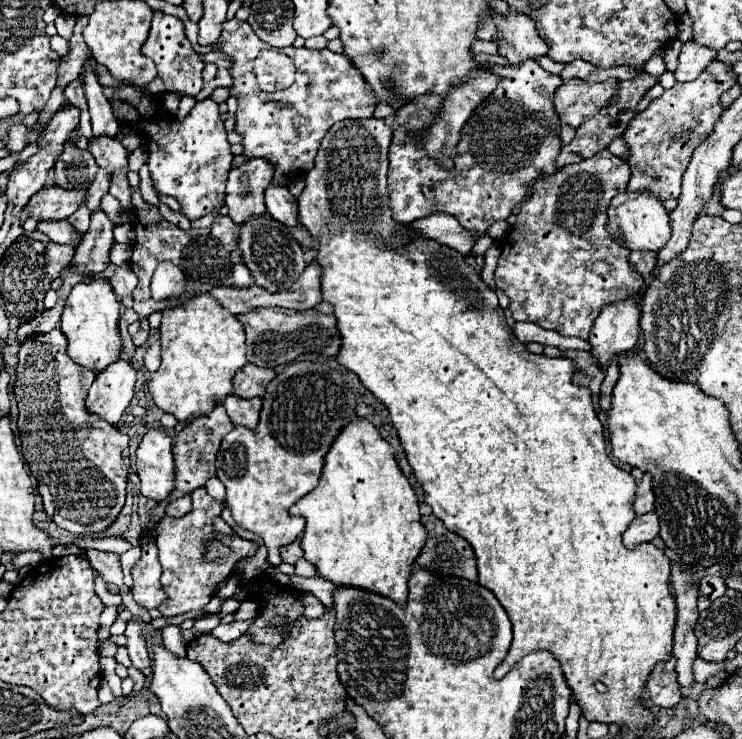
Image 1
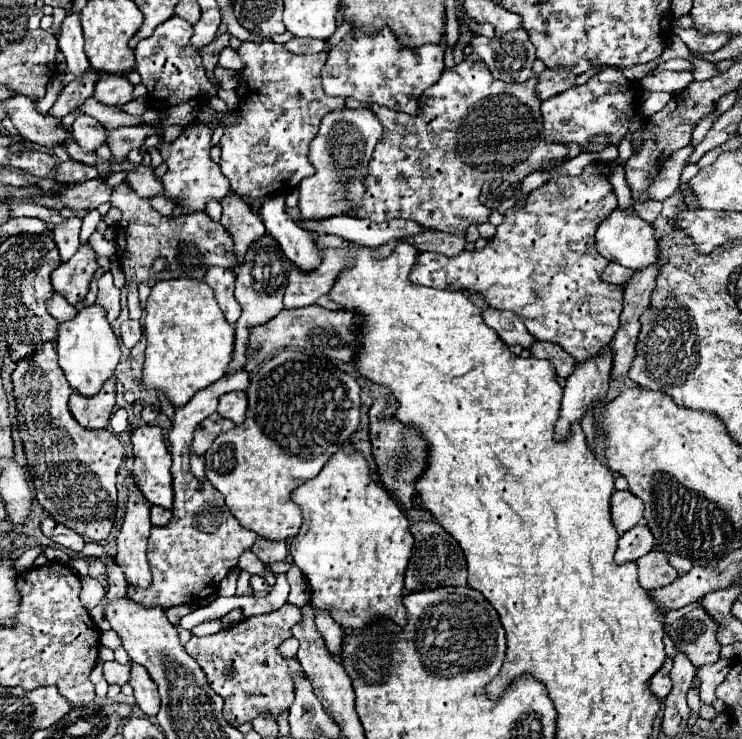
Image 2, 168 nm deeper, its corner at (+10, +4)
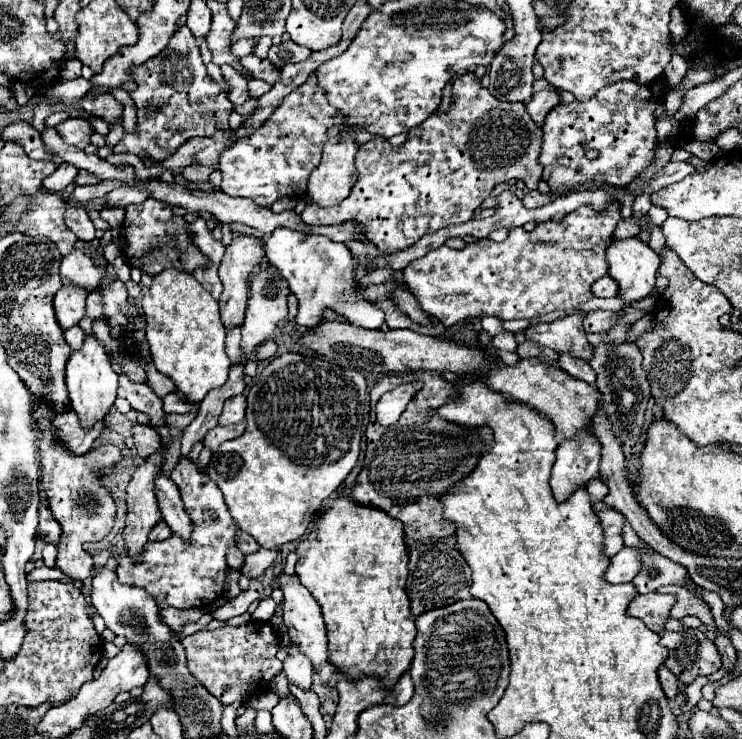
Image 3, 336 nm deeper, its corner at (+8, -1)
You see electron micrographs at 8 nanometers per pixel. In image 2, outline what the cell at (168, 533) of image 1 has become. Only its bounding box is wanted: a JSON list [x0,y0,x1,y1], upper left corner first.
[129,371,257,607]

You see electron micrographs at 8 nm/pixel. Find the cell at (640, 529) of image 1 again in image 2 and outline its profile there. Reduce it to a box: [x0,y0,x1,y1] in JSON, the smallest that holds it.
[615,525,655,563]

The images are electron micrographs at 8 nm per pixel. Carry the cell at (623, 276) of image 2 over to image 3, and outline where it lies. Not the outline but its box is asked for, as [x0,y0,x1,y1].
[591,276,619,298]

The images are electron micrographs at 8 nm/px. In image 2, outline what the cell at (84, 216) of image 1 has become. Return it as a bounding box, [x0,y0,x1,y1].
[53,217,81,261]

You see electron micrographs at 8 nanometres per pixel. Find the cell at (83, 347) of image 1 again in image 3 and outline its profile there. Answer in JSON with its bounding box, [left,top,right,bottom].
[67,336,117,428]

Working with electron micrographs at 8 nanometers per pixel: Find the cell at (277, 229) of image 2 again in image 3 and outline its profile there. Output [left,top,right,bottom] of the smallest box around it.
[265,228,385,330]

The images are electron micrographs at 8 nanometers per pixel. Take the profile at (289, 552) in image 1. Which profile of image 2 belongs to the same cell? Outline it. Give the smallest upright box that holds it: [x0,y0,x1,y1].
[251,539,287,563]

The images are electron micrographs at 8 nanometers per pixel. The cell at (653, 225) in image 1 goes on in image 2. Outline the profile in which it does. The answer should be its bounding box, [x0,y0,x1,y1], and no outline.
[595,207,657,269]

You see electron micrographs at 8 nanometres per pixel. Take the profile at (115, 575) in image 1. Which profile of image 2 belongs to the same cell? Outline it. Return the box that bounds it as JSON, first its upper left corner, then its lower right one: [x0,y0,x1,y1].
[41,515,85,553]

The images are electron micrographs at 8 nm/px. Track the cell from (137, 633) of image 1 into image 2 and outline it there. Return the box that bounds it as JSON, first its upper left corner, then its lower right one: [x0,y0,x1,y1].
[129,663,159,717]

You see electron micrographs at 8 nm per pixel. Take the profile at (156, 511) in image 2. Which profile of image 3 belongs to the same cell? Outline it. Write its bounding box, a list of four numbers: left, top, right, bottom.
[149,520,171,542]

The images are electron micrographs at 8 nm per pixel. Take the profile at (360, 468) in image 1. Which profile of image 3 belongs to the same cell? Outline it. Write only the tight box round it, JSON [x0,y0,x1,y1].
[297,496,417,690]

